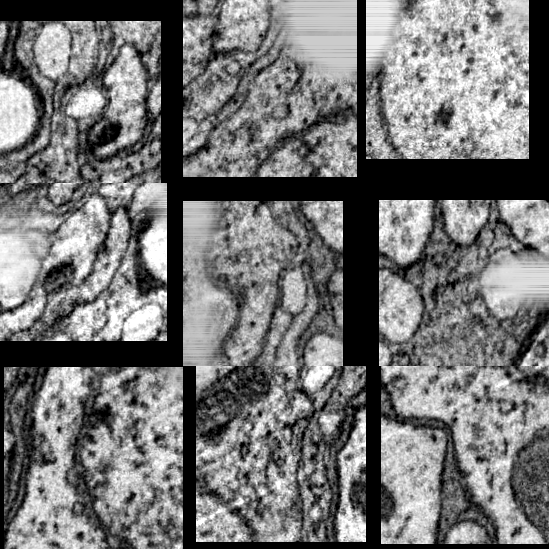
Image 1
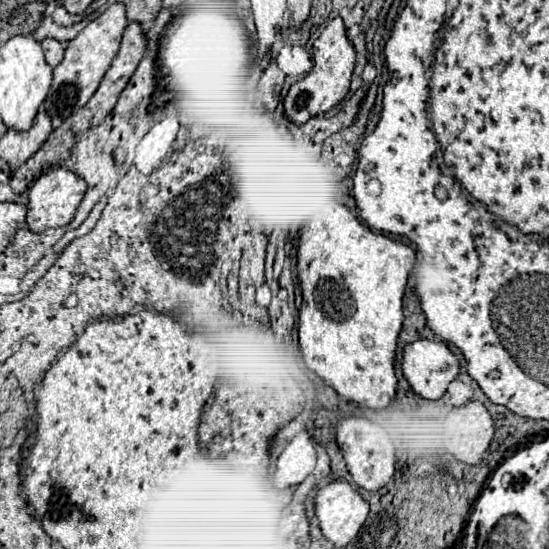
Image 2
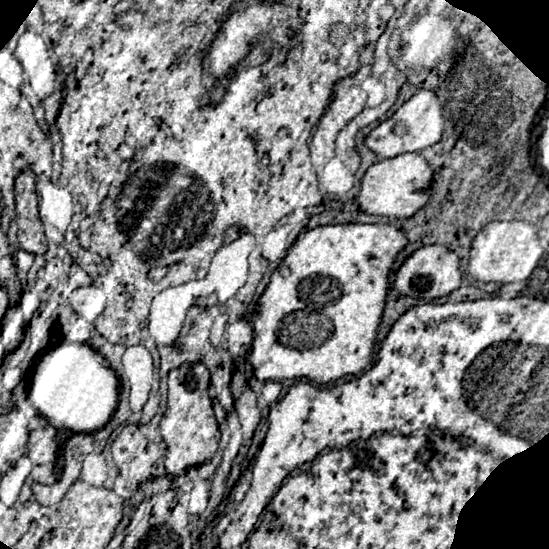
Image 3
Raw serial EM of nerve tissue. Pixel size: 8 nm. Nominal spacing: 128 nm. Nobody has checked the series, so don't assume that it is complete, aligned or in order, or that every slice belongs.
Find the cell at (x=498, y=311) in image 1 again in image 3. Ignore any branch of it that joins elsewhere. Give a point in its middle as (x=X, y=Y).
(x=503, y=251)

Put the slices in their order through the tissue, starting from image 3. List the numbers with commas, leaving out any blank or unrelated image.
3, 2, 1

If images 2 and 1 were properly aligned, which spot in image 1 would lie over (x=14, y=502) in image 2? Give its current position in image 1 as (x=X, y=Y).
(x=388, y=144)

